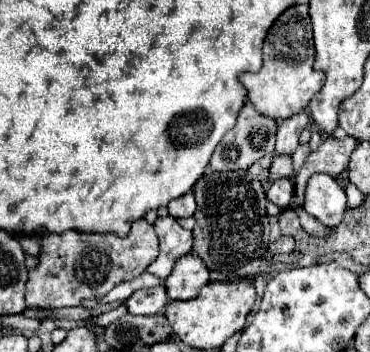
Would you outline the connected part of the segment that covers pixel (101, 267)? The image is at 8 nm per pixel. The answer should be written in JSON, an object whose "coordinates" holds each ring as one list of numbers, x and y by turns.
{"coordinates":[[137,219,127,237,117,237,115,233,81,233,69,229,61,235,39,235,39,243,39,263,29,271,25,295,27,307,35,309,71,307,79,305,81,299,99,299,121,281,141,275,141,271,145,271,159,253,157,233,145,219]]}

